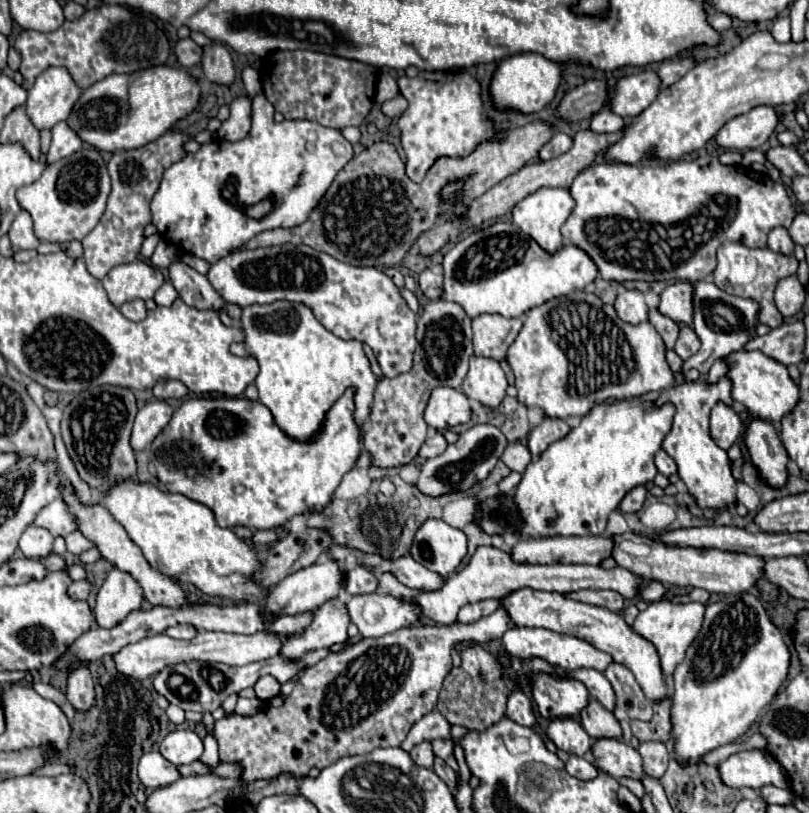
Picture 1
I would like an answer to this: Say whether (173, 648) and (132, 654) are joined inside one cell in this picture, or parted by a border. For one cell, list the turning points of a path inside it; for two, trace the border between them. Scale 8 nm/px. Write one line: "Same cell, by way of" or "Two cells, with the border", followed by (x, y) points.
Same cell, by way of (132, 653)

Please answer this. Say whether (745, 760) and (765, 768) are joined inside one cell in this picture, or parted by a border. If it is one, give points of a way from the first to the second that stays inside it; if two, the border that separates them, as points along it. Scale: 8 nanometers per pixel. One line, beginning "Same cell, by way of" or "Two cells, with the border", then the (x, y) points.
Same cell, by way of (755, 767)

